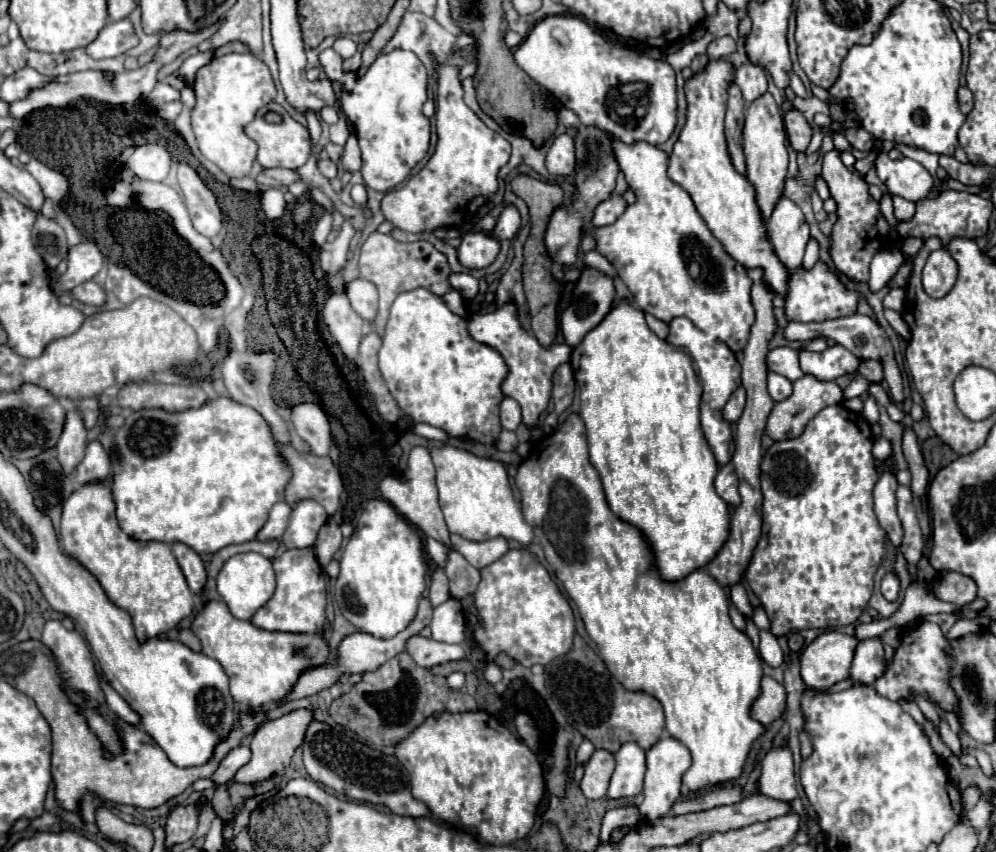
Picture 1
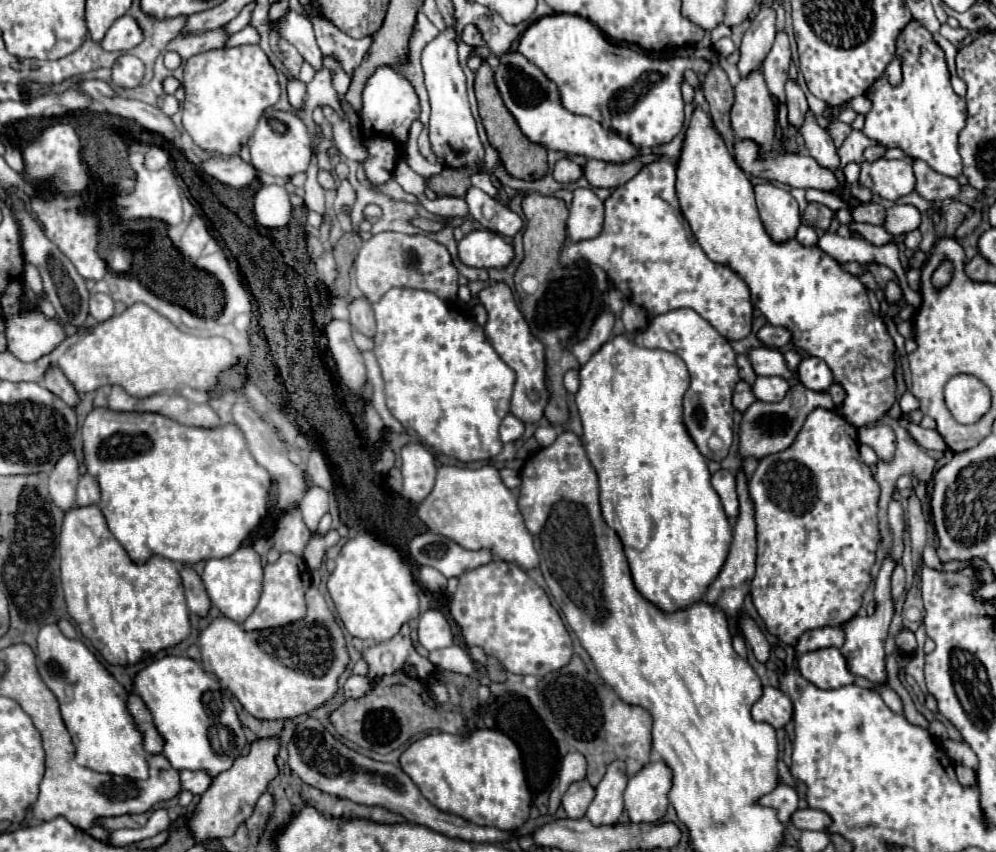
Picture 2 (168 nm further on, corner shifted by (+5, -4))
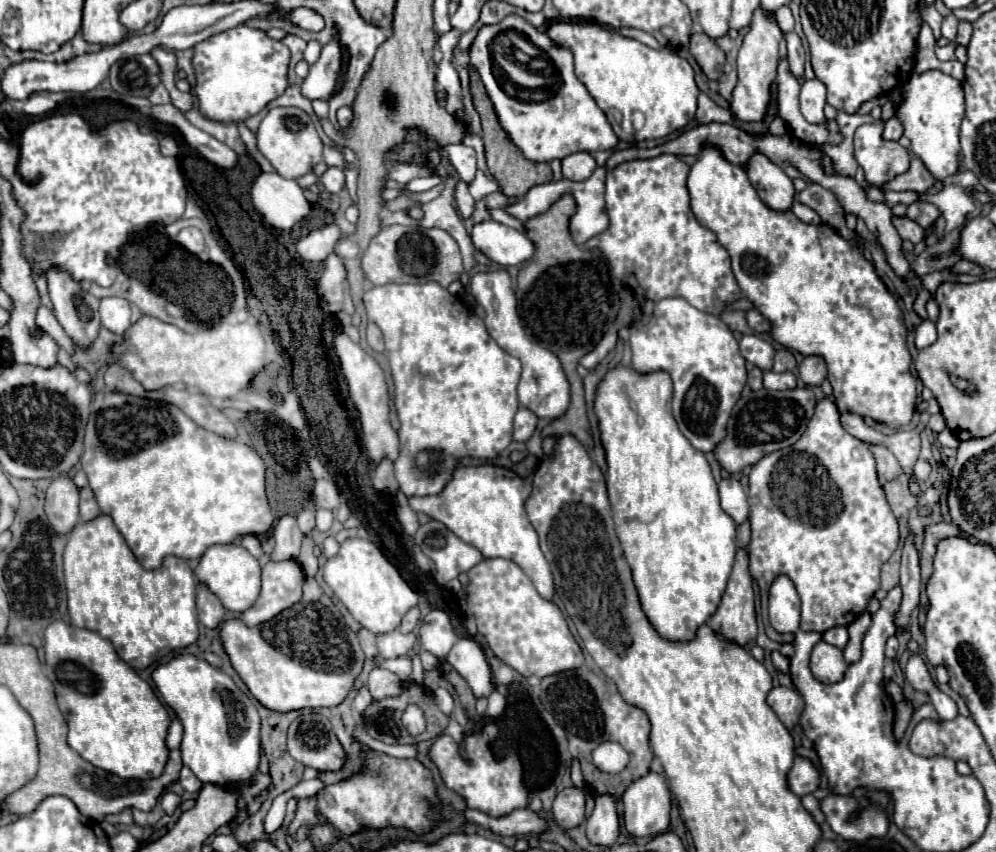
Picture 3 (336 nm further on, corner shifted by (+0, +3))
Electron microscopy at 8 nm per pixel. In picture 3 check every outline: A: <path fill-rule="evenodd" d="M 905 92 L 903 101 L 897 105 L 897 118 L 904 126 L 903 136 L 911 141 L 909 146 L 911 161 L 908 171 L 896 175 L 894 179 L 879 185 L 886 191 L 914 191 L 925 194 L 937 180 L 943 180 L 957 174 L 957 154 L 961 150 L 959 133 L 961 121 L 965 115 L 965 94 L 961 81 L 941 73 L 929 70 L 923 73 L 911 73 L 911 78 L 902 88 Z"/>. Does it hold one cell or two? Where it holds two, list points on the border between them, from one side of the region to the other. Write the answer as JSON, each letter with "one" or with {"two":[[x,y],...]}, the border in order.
{"A":{"two":[[912,155],[922,163],[936,180]]}}

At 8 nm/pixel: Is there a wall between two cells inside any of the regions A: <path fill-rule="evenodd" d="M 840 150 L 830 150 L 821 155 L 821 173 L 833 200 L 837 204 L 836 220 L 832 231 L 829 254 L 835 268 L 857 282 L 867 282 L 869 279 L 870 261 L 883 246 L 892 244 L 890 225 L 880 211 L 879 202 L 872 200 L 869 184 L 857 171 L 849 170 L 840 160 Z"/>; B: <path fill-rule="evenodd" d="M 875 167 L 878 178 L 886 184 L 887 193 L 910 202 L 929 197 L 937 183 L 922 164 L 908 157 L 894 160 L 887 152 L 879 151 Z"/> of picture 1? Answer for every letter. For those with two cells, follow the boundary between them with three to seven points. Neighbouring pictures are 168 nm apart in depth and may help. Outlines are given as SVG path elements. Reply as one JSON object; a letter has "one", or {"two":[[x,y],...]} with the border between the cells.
{"A":"one","B":"one"}

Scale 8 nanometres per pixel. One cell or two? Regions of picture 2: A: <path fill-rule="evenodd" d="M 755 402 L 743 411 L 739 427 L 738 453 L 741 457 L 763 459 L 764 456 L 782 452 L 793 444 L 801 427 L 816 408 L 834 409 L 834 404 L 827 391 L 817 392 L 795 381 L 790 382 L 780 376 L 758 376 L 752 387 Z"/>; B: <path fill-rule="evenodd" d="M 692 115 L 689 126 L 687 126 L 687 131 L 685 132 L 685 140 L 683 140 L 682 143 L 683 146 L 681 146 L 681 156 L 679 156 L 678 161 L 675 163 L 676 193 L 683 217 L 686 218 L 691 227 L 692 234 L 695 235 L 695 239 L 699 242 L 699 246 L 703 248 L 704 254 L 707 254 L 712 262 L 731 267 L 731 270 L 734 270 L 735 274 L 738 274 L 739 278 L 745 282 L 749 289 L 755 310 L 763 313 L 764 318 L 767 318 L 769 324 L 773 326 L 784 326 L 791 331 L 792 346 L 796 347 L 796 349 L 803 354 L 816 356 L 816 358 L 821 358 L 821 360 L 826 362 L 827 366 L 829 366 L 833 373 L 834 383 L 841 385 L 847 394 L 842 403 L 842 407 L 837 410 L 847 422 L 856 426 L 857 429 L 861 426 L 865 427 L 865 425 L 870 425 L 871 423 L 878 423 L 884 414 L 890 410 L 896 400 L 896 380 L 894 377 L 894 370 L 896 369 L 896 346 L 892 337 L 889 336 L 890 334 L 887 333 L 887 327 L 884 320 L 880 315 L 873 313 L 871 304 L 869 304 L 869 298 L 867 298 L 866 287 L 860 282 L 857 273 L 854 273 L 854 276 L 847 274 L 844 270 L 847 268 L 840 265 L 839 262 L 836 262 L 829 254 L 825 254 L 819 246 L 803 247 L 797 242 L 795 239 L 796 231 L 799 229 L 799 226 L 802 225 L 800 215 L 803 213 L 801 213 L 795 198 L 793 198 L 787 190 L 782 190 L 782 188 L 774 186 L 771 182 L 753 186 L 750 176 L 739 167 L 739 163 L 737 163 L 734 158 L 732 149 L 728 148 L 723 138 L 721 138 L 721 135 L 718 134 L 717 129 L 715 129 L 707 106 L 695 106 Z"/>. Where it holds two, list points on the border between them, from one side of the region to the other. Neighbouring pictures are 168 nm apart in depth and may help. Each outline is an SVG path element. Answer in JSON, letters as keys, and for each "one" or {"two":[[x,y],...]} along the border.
{"A":{"two":[[791,382],[789,389],[778,401],[755,399]]},"B":{"two":[[754,186],[755,205],[766,233],[777,242],[794,239]]}}

